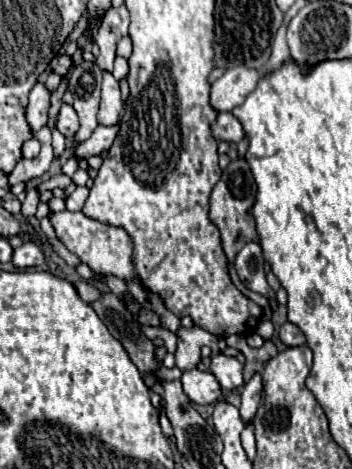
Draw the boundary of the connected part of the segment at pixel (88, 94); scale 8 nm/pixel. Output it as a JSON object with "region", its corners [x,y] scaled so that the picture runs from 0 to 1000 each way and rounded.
{"region":[[[236,132],[196,171],[196,196],[207,200],[213,217],[207,230],[224,243],[230,273],[213,286],[213,303],[230,307],[236,299],[259,294],[259,281],[281,269],[276,239],[281,239],[281,192],[287,179],[276,171],[276,141],[264,132]]]}

